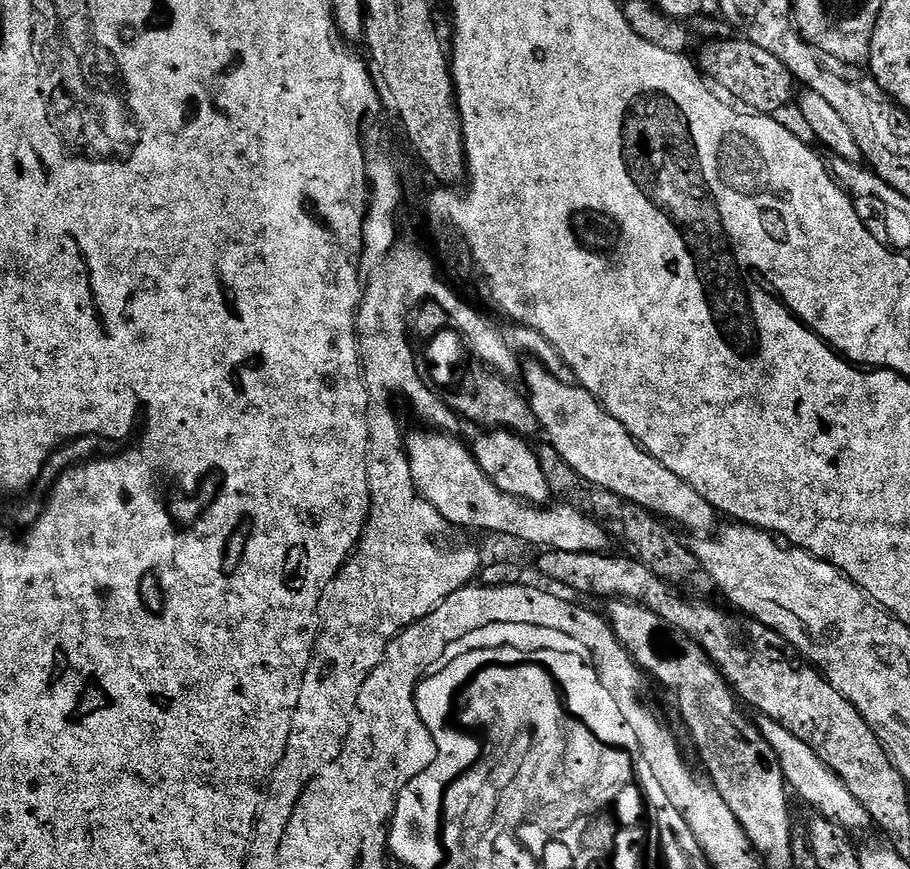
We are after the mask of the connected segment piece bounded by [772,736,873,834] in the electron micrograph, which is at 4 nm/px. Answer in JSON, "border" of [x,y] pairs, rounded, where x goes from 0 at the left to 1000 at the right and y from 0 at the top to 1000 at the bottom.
{"border":[[[871,847],[860,850],[849,850],[848,862],[859,881],[862,900],[867,908],[874,915],[876,911],[886,924],[890,925],[896,936],[908,940],[916,948],[924,948],[937,960],[944,960],[948,953],[957,954],[959,946],[956,937],[952,937],[947,923],[943,923],[943,918],[938,918],[934,909],[930,909],[930,900],[925,900],[925,895],[921,895],[921,891],[916,891],[916,886],[912,886],[912,881],[908,881],[908,877],[903,877],[903,872],[899,872],[899,868],[890,863],[890,858],[886,858],[886,854]]]}

